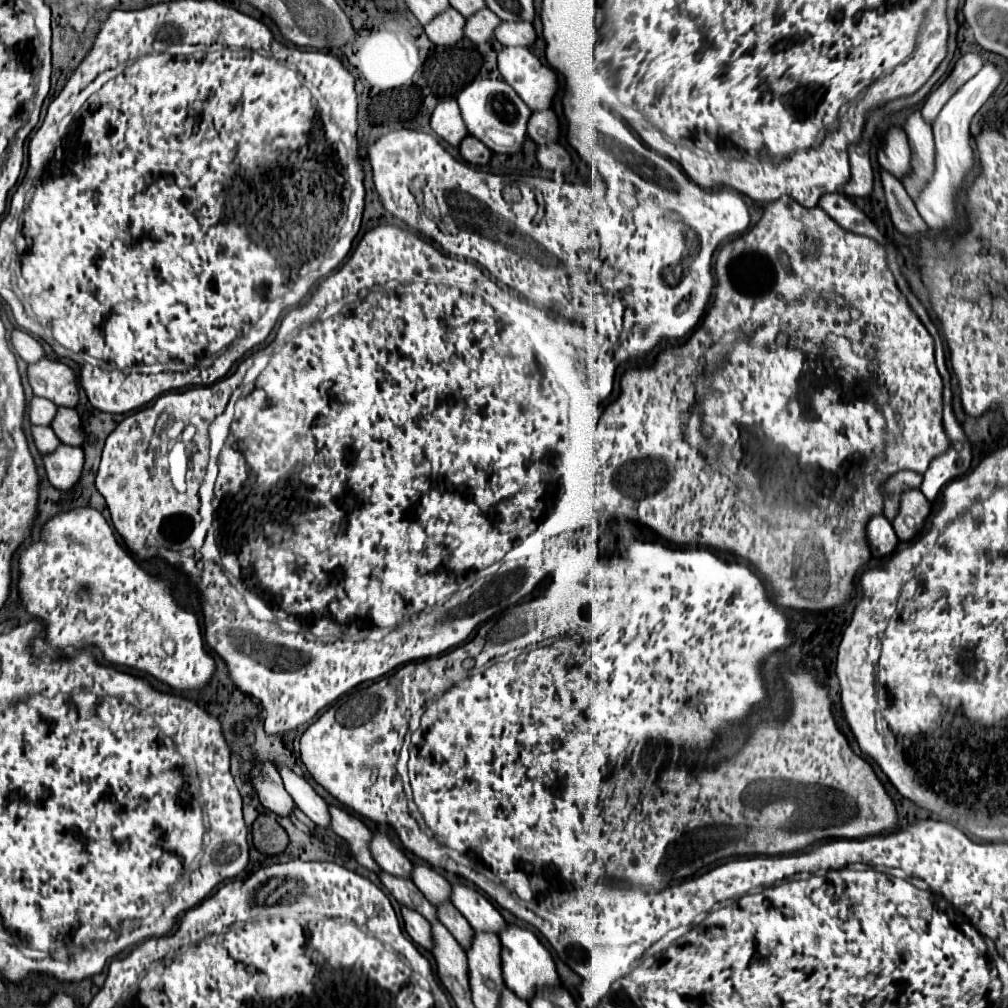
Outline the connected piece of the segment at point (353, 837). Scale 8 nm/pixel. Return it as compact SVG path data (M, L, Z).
M329 804L329 816L331 816L329 828L337 836L341 836L349 842L351 852L357 858L357 862L361 866L377 872L379 866L371 858L371 852L369 852L369 846L367 846L367 842L371 840L371 832L365 826L365 822L361 818L357 818L353 812L349 812L347 808L341 808L341 806L335 806L335 804Z

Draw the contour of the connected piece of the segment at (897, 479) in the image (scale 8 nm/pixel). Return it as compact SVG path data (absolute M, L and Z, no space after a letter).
M901 470L885 480L885 484L881 486L881 494L883 494L883 516L887 520L893 520L899 510L901 492L909 488L919 488L921 480L923 480L921 474L911 470Z

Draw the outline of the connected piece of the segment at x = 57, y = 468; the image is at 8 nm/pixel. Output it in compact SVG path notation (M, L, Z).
M59 444L55 452L43 454L43 464L49 482L59 490L69 490L81 476L83 468L83 450L79 446Z

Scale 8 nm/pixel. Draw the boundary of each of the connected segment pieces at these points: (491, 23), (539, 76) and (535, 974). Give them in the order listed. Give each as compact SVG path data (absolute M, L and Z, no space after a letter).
M483 8L479 12L475 12L473 16L467 18L467 24L465 24L465 36L473 42L473 44L481 44L481 42L487 42L491 36L493 36L493 30L497 28L501 20L489 10L489 8Z
M505 46L497 54L497 68L503 80L521 96L531 110L551 106L557 90L557 76L523 46Z
M507 924L501 930L499 940L501 940L503 980L505 980L505 986L511 988L517 996L521 996L523 1000L529 1000L529 996L535 994L535 988L559 984L559 976L555 972L555 964L553 964L549 950L543 944L539 944L537 936L529 928L523 928L517 924Z

